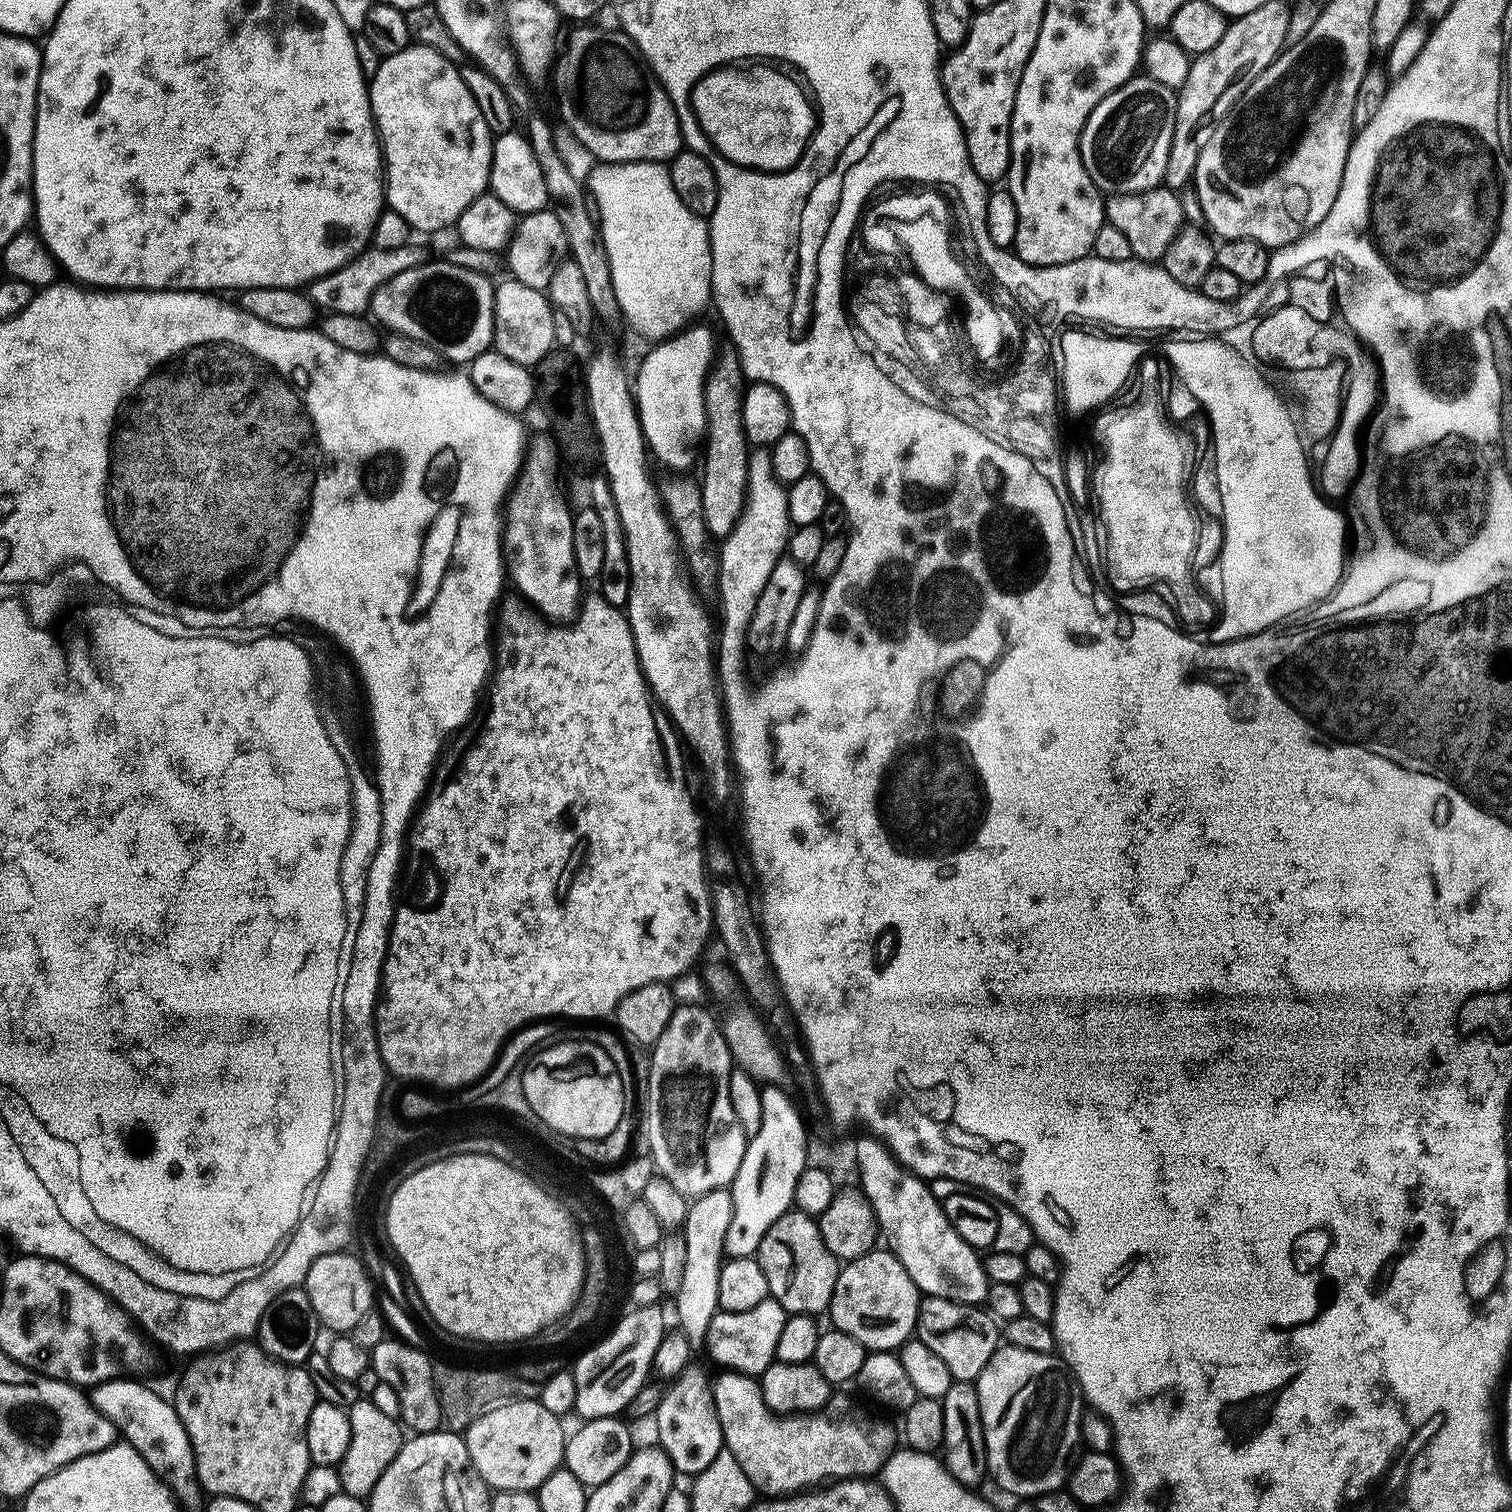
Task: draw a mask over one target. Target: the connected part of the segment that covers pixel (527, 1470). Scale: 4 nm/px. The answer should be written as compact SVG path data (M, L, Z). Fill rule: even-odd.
M539 1399L515 1400L512 1404L499 1404L475 1420L463 1433L464 1445L489 1489L531 1492L563 1465L566 1431L560 1424L561 1417L550 1414Z

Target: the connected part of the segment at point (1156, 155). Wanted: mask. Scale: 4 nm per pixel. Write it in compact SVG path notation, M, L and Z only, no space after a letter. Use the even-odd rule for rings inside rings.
M1137 74L1120 88L1115 88L1111 94L1104 96L1098 106L1094 106L1080 135L1080 157L1086 166L1086 174L1098 181L1101 189L1109 188L1112 192L1128 192L1127 194L1148 194L1161 187L1172 141L1176 98L1177 93L1162 86L1162 82L1151 80L1147 74Z

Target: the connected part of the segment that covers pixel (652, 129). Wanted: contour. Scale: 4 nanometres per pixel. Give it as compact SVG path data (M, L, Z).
M652 88L652 112L648 112L648 120L640 124L640 128L632 128L632 132L592 132L592 128L584 128L580 120L576 120L576 128L571 132L575 139L580 139L580 144L592 156L597 156L597 161L605 164L631 164L633 162L651 162L664 164L671 162L685 147L684 136L680 133L680 119L670 102L664 88Z

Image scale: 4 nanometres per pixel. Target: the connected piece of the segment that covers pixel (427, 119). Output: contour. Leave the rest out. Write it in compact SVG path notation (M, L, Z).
M412 42L398 54L381 59L378 74L370 77L368 97L382 145L387 207L402 214L417 233L451 229L466 206L489 191L492 179L494 134L486 126L486 118L482 118L482 110L478 110L460 68L438 50Z

